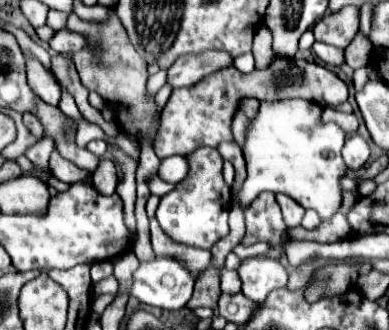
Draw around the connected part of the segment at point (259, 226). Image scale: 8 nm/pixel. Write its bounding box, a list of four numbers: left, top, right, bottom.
[243,191,285,257]

